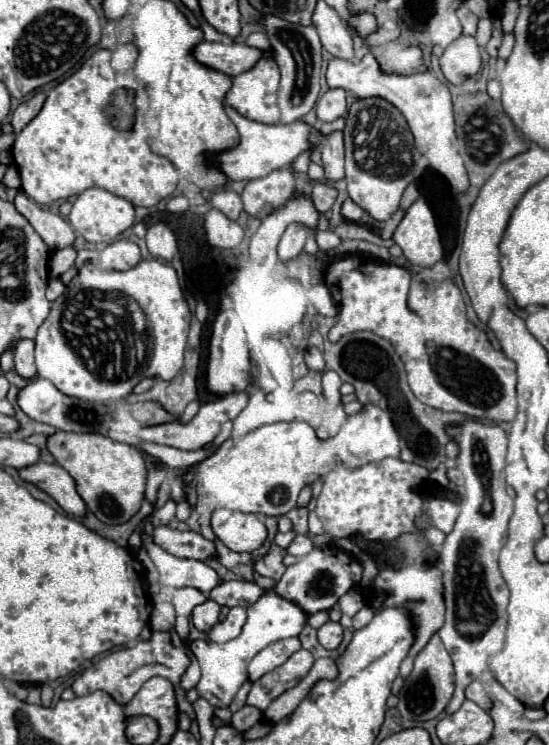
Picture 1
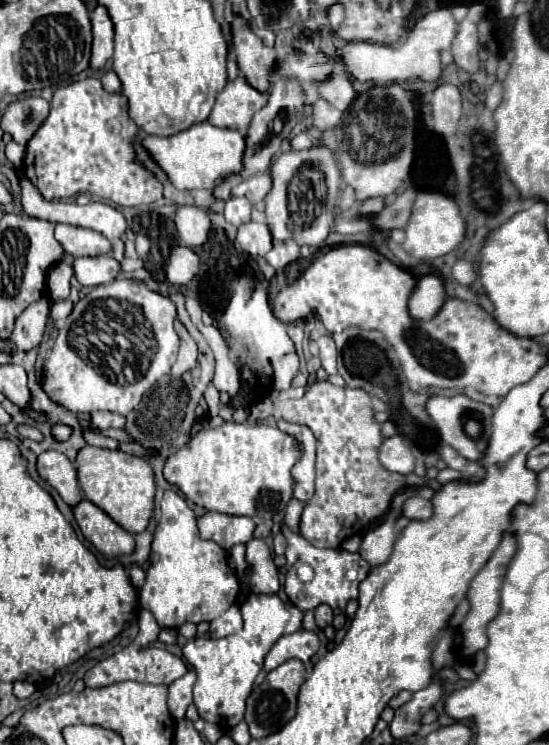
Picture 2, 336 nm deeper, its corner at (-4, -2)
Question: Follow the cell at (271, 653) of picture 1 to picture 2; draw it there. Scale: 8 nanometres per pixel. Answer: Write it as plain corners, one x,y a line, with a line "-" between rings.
298,630
294,634
282,636
272,646
272,650
266,656
264,668
266,668
266,672
270,672
276,666
280,666
280,664
284,664
286,660
292,660
292,658
298,658
298,660
306,662
318,652
318,648
320,648
320,638
318,638
316,632

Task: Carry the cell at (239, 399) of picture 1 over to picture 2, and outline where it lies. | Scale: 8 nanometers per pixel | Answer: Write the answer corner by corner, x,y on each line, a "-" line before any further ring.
94,412
90,414
90,420
96,428
104,430
104,428
124,428
124,418
120,414
112,414
112,412

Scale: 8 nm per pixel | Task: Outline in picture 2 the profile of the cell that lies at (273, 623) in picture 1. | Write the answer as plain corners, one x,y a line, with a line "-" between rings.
252,594
242,606
244,628
226,638
194,638
184,646
186,662
196,670
194,684
194,704
200,718
220,724
222,728
232,728
244,718
246,698
252,690
256,676
262,670
264,658
276,640
284,634
292,634
302,628
302,612
290,604
282,602
276,594

